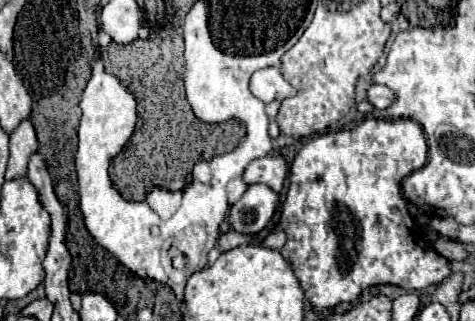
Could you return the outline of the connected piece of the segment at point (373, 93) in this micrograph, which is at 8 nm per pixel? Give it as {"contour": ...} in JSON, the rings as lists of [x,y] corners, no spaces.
{"contour":[[[374,84],[374,86],[370,86],[368,88],[368,100],[378,108],[378,110],[384,110],[384,108],[388,108],[392,102],[394,102],[394,92],[388,88],[388,86],[378,86],[378,84]]]}

